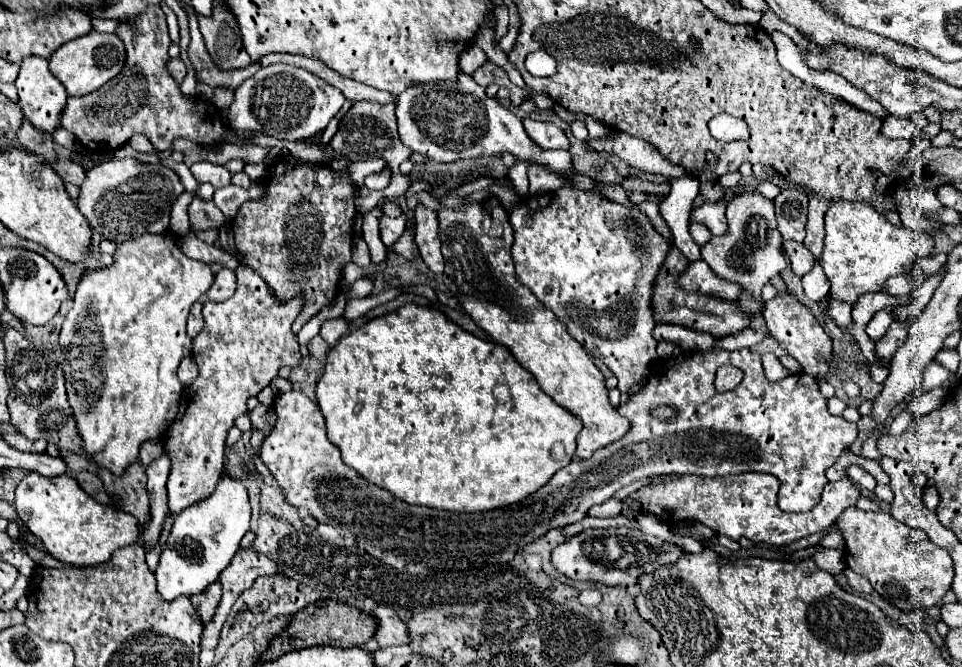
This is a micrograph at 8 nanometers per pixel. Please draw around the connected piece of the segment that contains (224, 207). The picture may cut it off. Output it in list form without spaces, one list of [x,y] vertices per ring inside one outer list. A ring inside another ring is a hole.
[[[254,183],[252,189],[240,189],[236,185],[224,187],[224,189],[216,189],[214,191],[214,203],[216,207],[224,213],[226,221],[230,223],[230,219],[234,219],[234,215],[238,215],[238,207],[246,201],[246,199],[260,199],[264,193],[264,187]]]

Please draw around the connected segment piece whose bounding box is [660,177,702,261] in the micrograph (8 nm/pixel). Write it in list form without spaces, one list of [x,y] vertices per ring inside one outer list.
[[[680,177],[672,181],[672,189],[668,197],[660,205],[660,215],[664,217],[666,225],[670,227],[674,235],[674,245],[690,259],[702,259],[700,247],[692,239],[688,227],[690,227],[690,211],[692,201],[698,195],[698,181],[692,177]]]

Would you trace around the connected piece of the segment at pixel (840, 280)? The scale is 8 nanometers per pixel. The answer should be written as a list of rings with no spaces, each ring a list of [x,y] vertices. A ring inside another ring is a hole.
[[[840,201],[840,203],[834,203],[826,213],[826,241],[824,241],[824,253],[820,257],[820,265],[832,283],[832,291],[830,291],[832,297],[842,303],[848,303],[852,307],[856,307],[860,295],[882,293],[886,289],[886,281],[890,277],[912,271],[912,265],[920,257],[930,257],[932,253],[934,253],[934,241],[928,233],[912,231],[906,227],[894,227],[888,219],[884,219],[880,213],[876,213],[870,205]]]

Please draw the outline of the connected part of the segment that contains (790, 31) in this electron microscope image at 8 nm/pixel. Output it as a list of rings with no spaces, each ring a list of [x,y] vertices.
[[[770,11],[764,12],[759,25],[768,33],[780,31],[786,34],[798,47],[807,48],[814,52],[820,51],[820,49],[815,44],[812,44],[803,38],[794,26],[782,21],[775,13]]]

